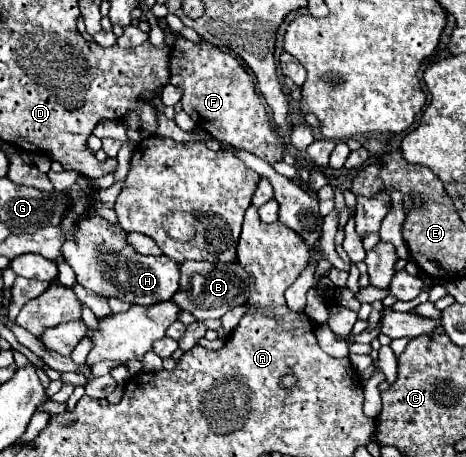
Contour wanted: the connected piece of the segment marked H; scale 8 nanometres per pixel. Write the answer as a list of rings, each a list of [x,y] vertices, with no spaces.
[[[90,215],[78,223],[72,239],[64,241],[62,257],[74,269],[76,281],[102,297],[116,297],[132,305],[154,305],[172,299],[180,281],[178,263],[166,255],[144,257],[132,251],[126,237],[128,233],[120,225],[114,225],[100,215]]]

